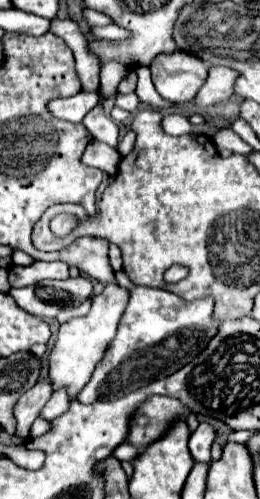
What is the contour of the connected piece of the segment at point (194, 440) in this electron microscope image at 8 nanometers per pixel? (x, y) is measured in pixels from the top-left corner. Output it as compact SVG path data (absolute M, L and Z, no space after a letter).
M201 422L199 428L189 438L189 450L195 462L211 462L211 444L215 442L217 432L211 424Z

